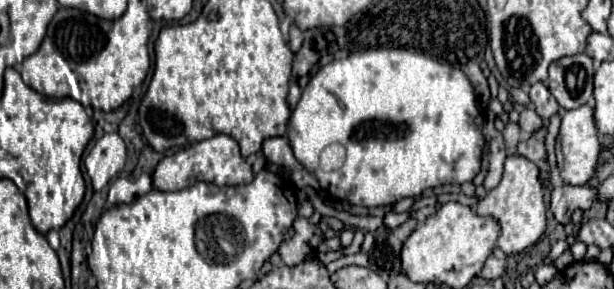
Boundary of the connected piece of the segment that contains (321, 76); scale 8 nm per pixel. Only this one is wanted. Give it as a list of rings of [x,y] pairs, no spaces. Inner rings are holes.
[[[368,49],[324,65],[308,81],[288,119],[286,137],[294,157],[318,179],[324,191],[352,205],[380,207],[414,197],[424,189],[472,181],[482,165],[482,123],[484,115],[476,103],[474,89],[460,69],[408,49]],[[332,143],[342,143],[348,151],[344,169],[322,173],[320,153]]]

